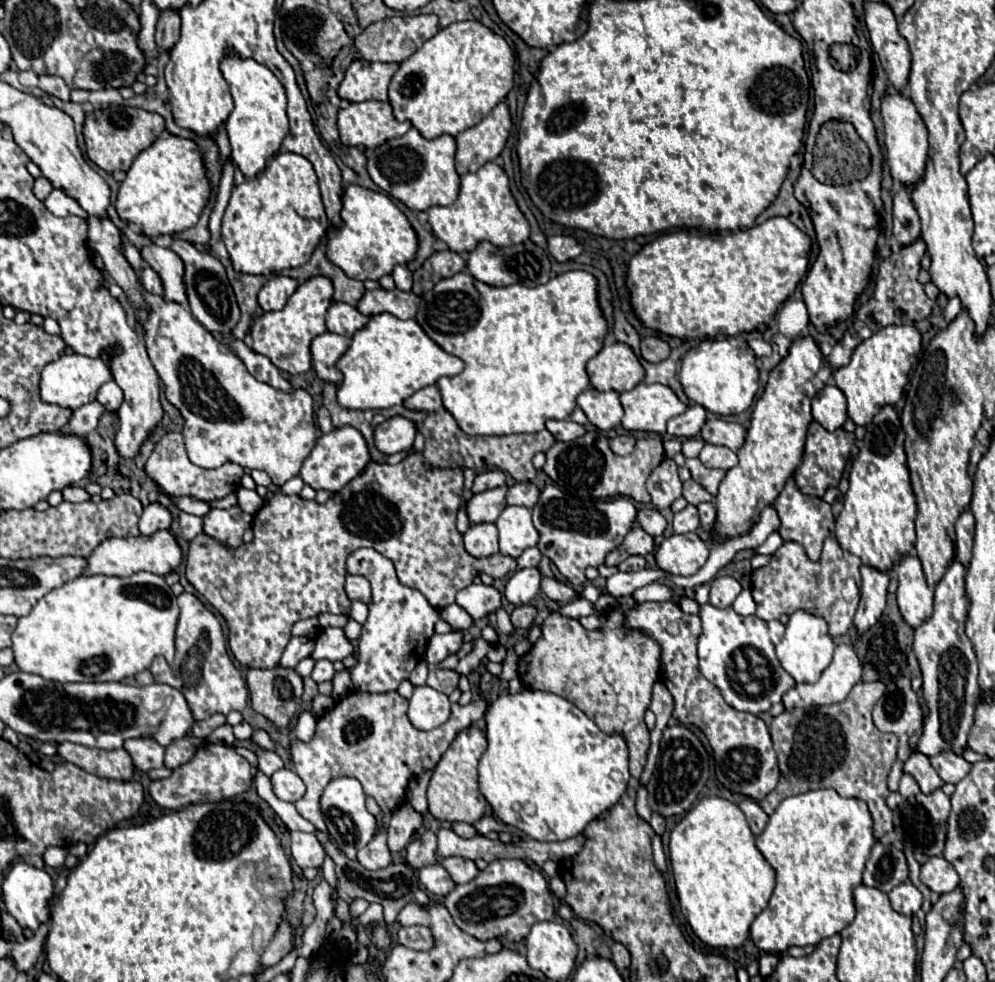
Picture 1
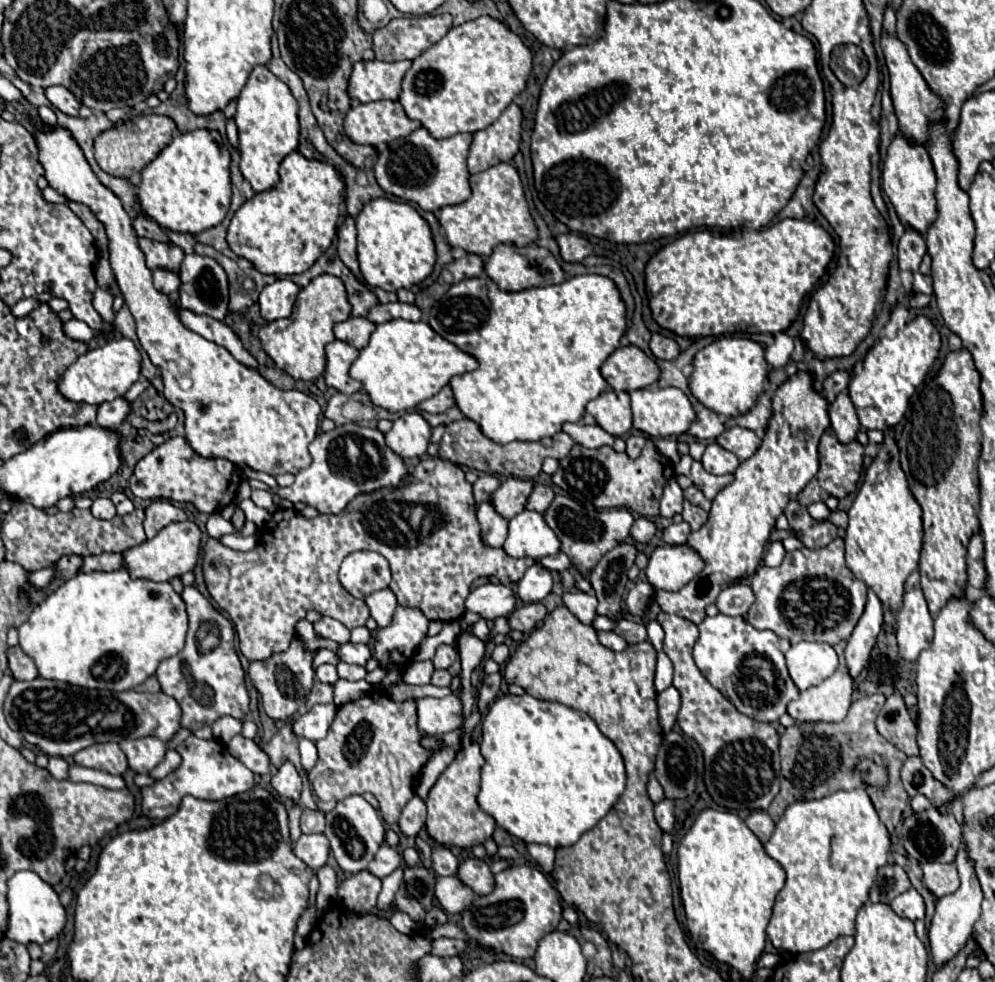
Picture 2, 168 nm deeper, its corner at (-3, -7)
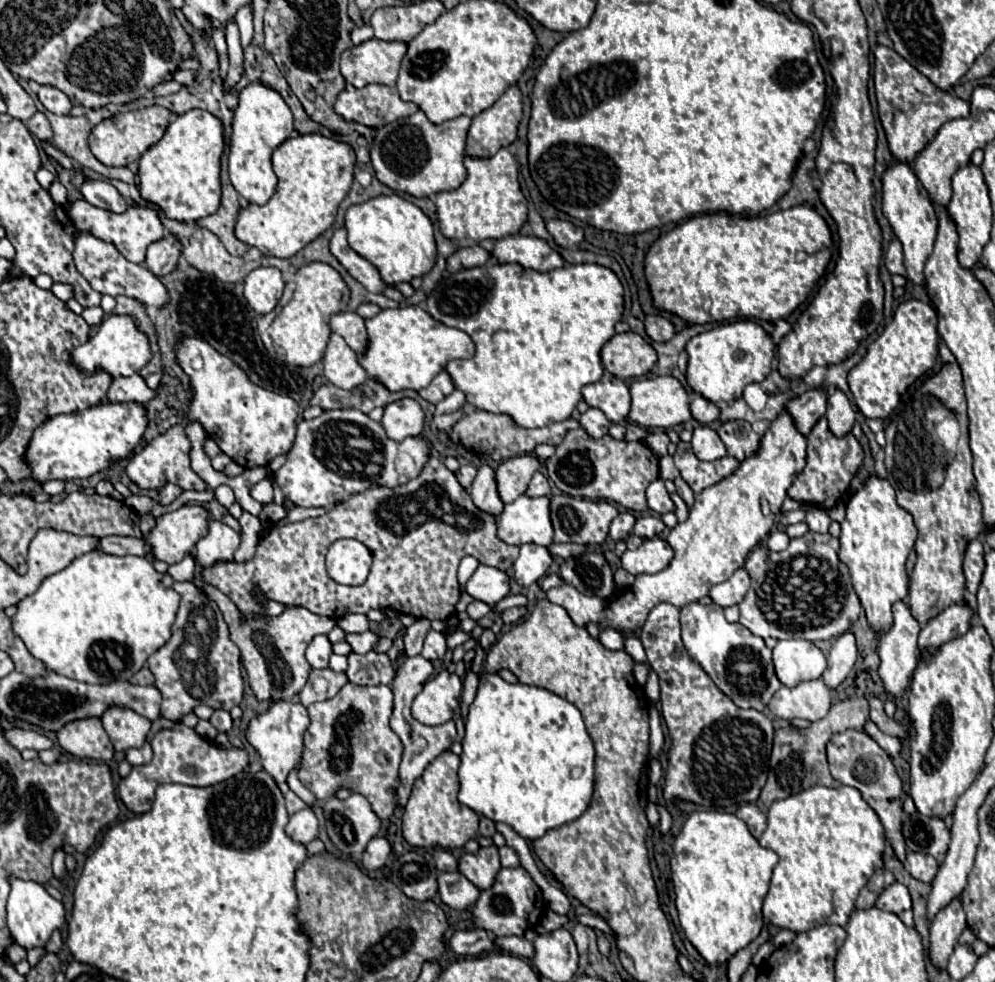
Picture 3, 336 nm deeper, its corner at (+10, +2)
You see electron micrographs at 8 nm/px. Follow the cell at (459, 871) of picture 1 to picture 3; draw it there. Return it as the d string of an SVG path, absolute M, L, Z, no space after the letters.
M481 847L477 853L465 853L459 859L459 873L465 875L477 889L487 889L493 885L497 871L501 869L497 847Z

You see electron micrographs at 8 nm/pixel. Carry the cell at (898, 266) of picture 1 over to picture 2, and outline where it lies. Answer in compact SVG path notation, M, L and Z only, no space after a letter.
M834 372L832 376L828 376L824 382L822 382L822 390L820 394L824 396L824 400L828 404L832 404L836 400L836 396L848 388L848 382L850 382L850 374L848 372Z

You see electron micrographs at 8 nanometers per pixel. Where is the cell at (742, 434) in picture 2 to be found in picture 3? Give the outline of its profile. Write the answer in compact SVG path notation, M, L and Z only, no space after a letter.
M727 421L717 427L717 435L727 447L727 453L739 461L753 455L759 447L759 435L747 421Z

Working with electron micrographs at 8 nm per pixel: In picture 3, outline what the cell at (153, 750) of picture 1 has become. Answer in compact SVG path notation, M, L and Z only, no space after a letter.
M121 707L107 709L101 721L115 751L121 753L133 747L143 747L147 741L147 733L151 729L151 721L147 721L131 709Z

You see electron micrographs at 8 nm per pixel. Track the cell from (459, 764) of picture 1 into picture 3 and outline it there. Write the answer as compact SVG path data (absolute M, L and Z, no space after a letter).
M445 751L415 781L409 803L405 805L403 811L403 829L401 829L409 845L425 847L425 849L429 847L455 849L455 847L463 847L469 839L477 835L479 815L457 801L459 765L461 765L461 757L455 755L453 751Z

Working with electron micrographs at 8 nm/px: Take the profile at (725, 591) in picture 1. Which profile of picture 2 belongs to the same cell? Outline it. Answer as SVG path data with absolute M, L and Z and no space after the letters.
M732 584L720 592L716 606L726 616L744 616L754 602L754 592L748 584Z

